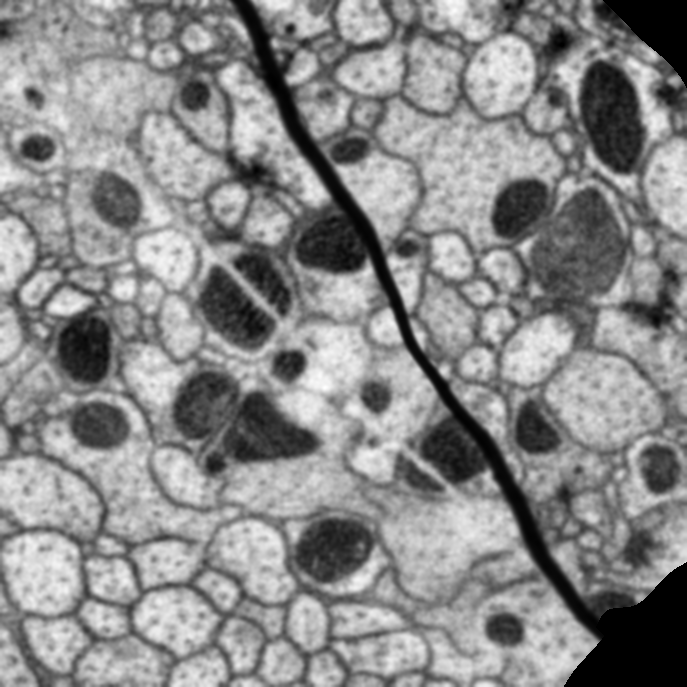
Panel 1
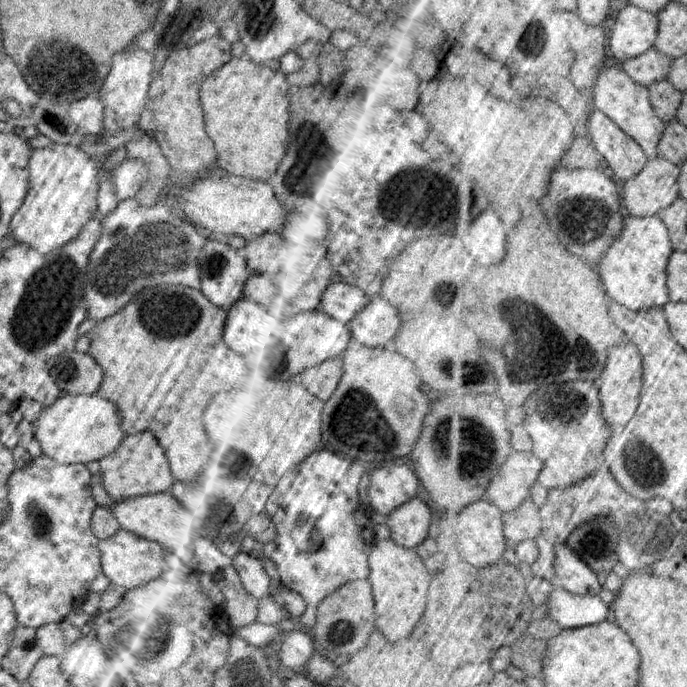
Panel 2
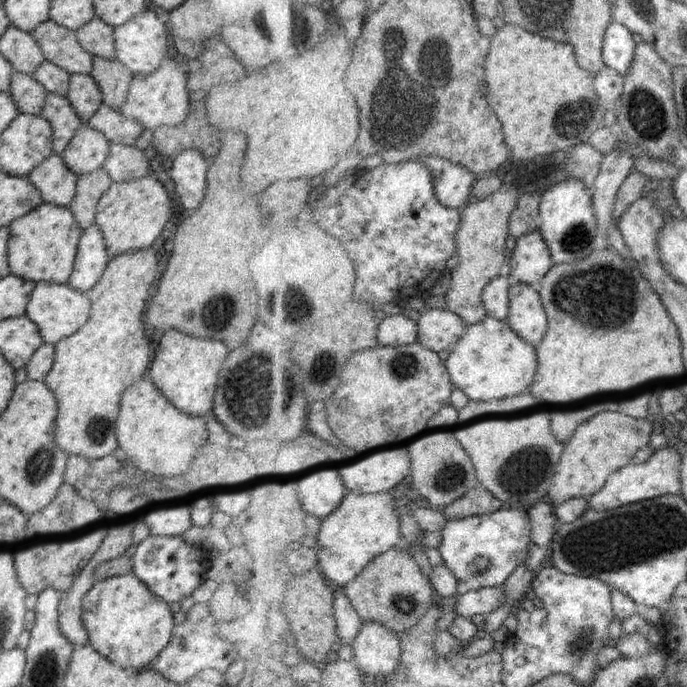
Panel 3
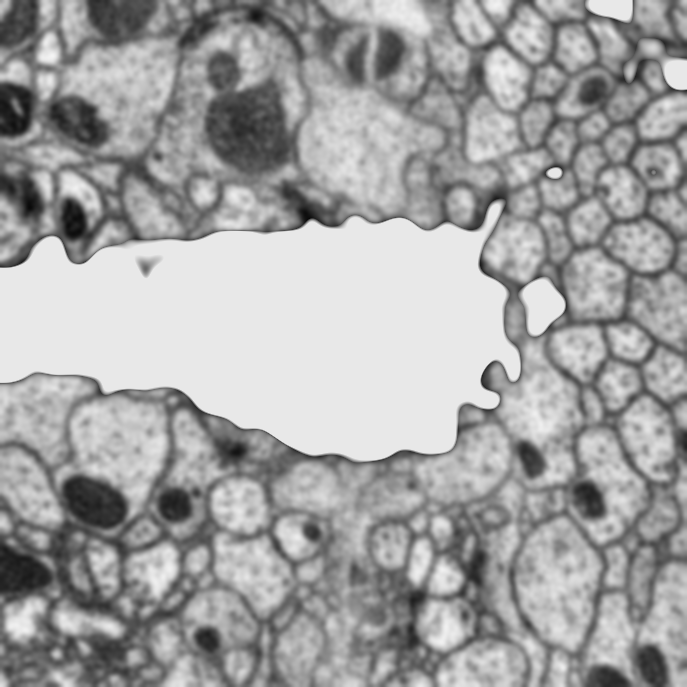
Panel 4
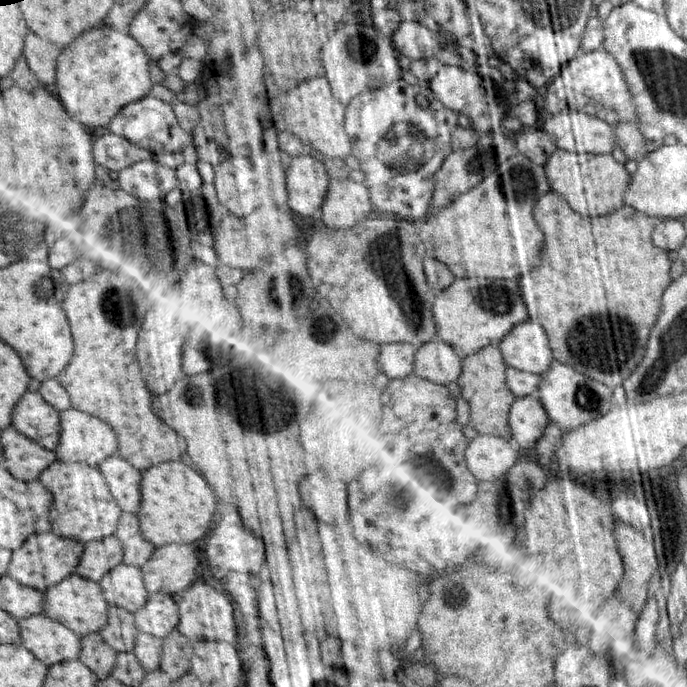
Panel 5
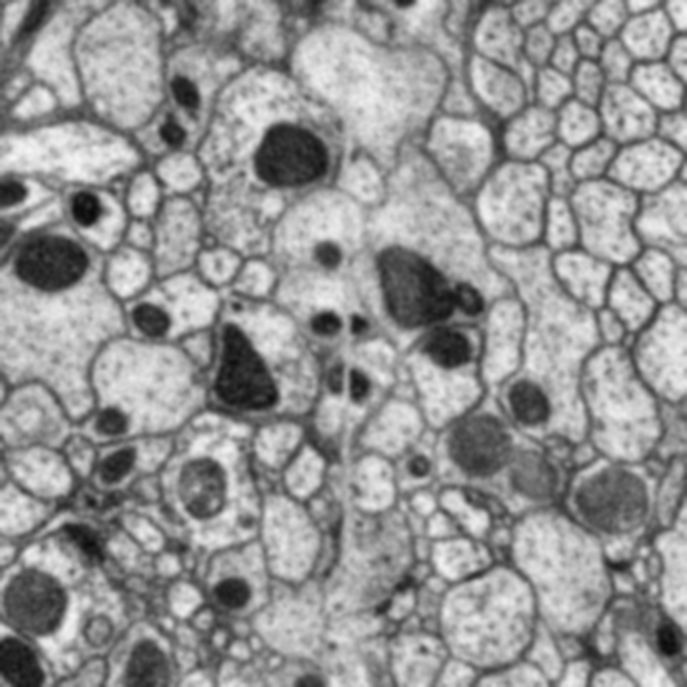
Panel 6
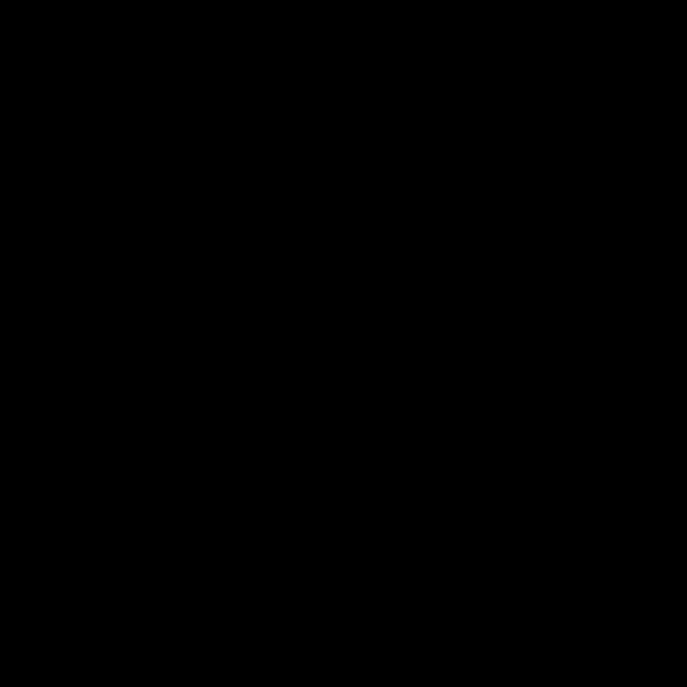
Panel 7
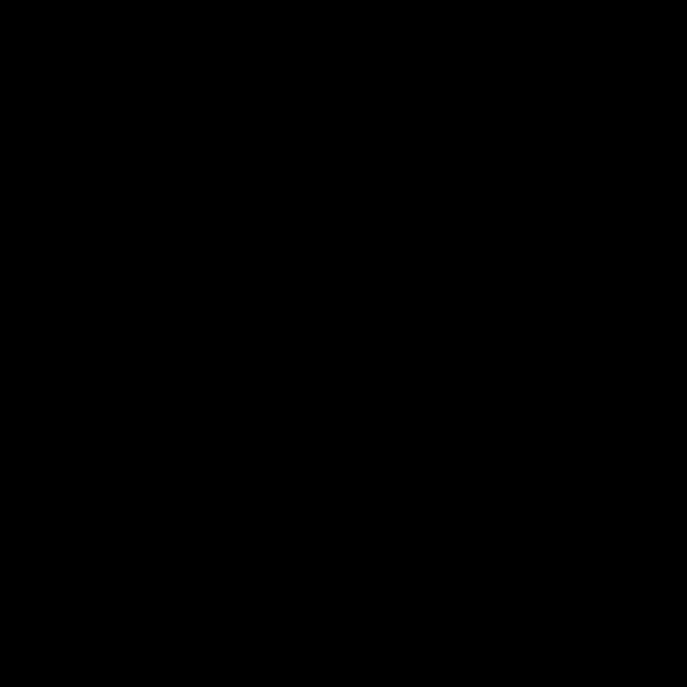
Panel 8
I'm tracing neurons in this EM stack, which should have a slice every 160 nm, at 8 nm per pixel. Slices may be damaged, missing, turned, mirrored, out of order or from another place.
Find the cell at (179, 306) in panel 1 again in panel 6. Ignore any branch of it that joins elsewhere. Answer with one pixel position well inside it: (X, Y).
(395, 430)

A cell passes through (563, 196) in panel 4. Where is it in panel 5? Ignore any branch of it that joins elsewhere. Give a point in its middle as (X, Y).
(122, 585)

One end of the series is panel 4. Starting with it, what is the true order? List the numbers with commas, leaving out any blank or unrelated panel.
4, 3, 5, 6, 2, 1

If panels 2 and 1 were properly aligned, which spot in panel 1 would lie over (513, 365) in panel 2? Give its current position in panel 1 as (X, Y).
(275, 400)

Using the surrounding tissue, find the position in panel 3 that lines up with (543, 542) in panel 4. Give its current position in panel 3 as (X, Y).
(81, 507)

